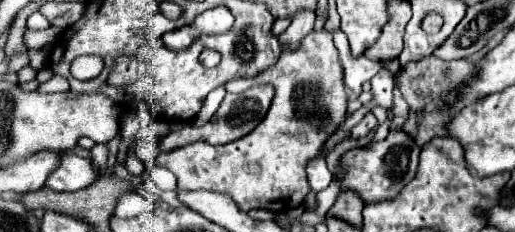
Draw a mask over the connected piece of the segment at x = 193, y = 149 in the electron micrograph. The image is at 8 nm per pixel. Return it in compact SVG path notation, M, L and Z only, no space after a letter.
M326 28L310 32L296 50L286 50L276 66L258 76L235 78L225 84L227 93L243 92L259 83L274 84L276 96L270 112L254 132L226 146L212 146L200 140L160 154L158 164L176 174L178 188L230 192L246 212L252 208L270 208L274 214L294 210L310 192L306 164L316 156L326 158L332 152L332 148L326 148L326 142L338 132L346 118L348 94L342 78L344 70L332 34Z

